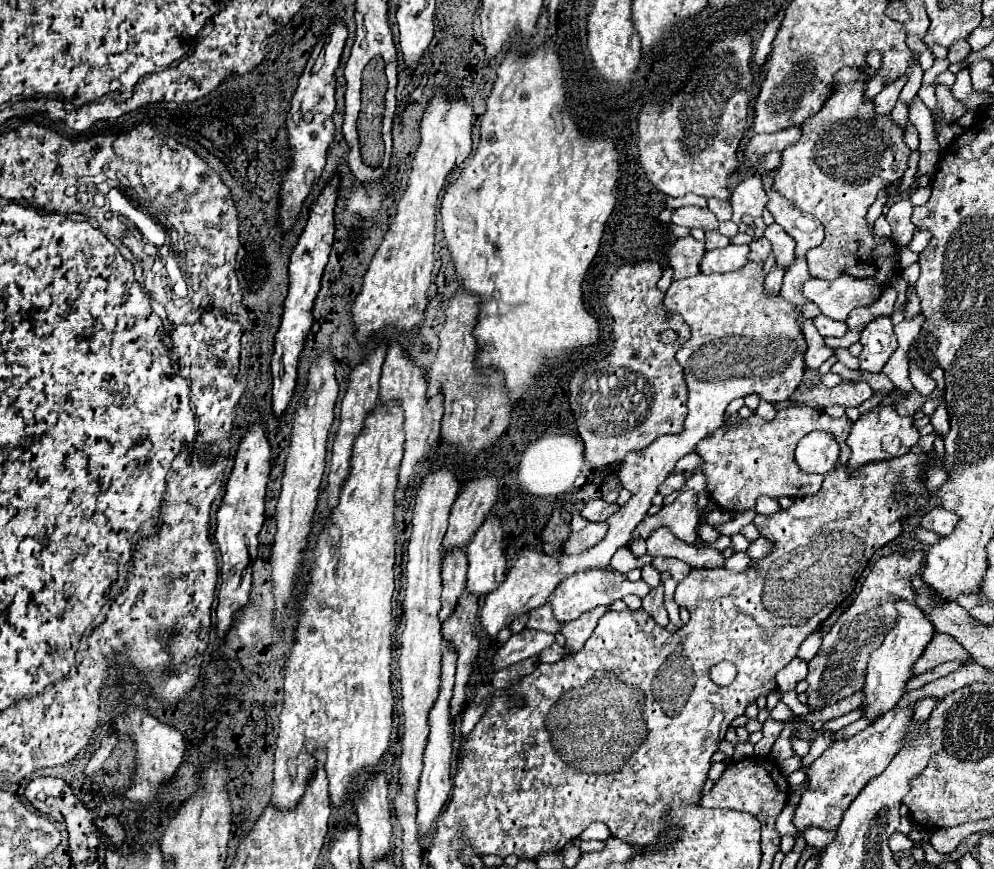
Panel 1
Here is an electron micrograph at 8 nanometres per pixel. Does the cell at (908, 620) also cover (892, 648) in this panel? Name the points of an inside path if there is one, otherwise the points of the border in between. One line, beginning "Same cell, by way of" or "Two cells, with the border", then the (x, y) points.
Same cell, by way of (894, 649)

